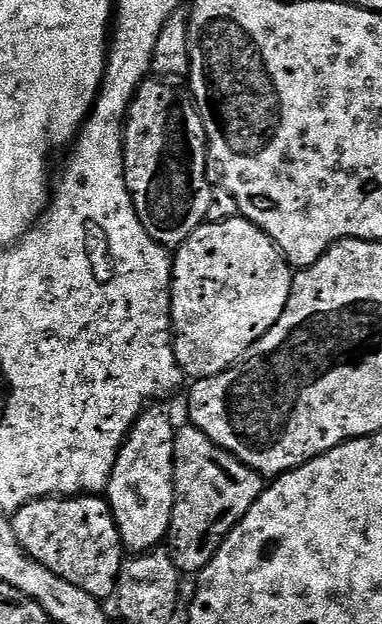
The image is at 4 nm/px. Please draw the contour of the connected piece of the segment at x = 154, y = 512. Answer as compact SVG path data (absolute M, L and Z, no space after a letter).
M151 404L139 415L134 426L127 434L127 441L119 450L111 479L105 491L107 503L115 517L119 535L123 541L124 551L131 554L146 554L164 545L167 533L171 530L171 517L175 503L175 443L176 423L171 423L171 418L162 410L162 405Z

